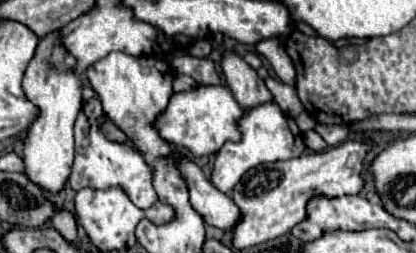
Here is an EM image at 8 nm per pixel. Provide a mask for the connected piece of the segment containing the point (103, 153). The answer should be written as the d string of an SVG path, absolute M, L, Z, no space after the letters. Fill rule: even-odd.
M91 98L85 102L77 124L75 124L75 164L69 178L69 186L77 192L81 188L93 188L93 190L109 190L109 188L121 188L131 202L147 210L157 202L157 194L151 186L151 172L141 160L141 156L123 142L113 142L101 132L101 102L99 98Z

